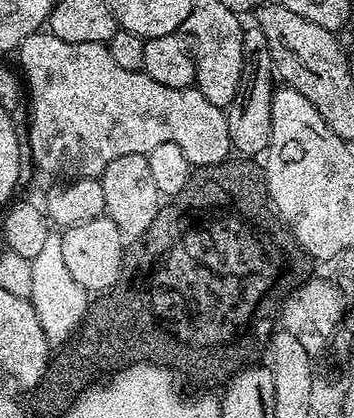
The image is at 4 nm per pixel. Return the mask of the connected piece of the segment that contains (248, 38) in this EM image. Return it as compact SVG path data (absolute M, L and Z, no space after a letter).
M247 25L243 28L243 40L241 41L241 85L237 97L225 109L227 124L229 125L229 141L236 152L240 151L240 156L255 157L262 156L269 145L269 133L271 132L271 110L273 109L273 93L277 86L277 76L275 73L275 62L269 53L269 37L258 25Z

